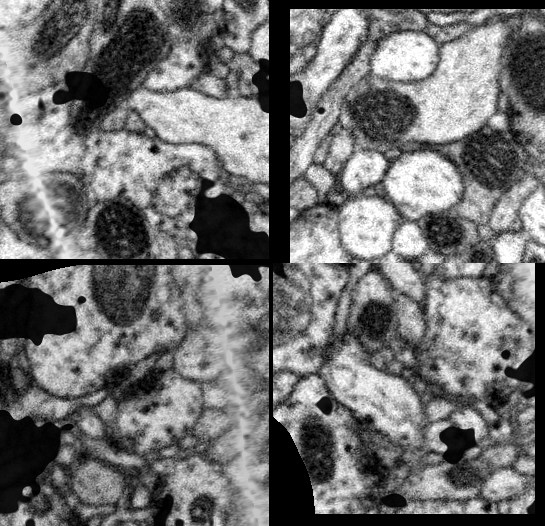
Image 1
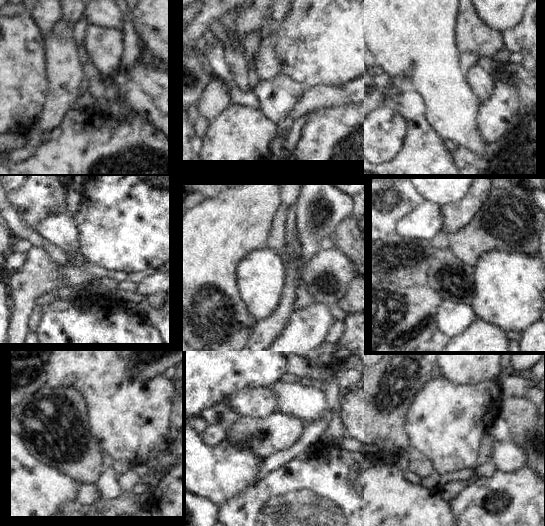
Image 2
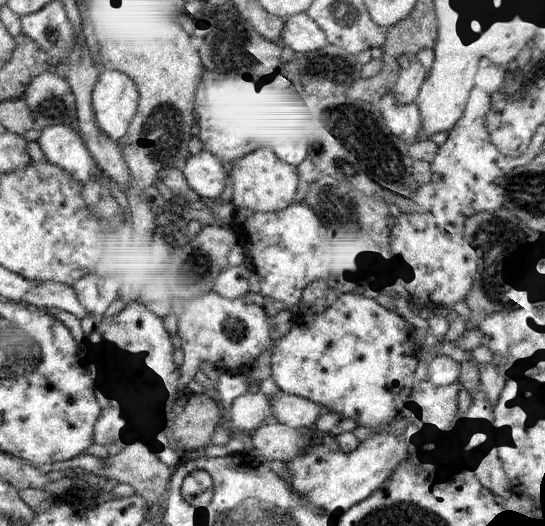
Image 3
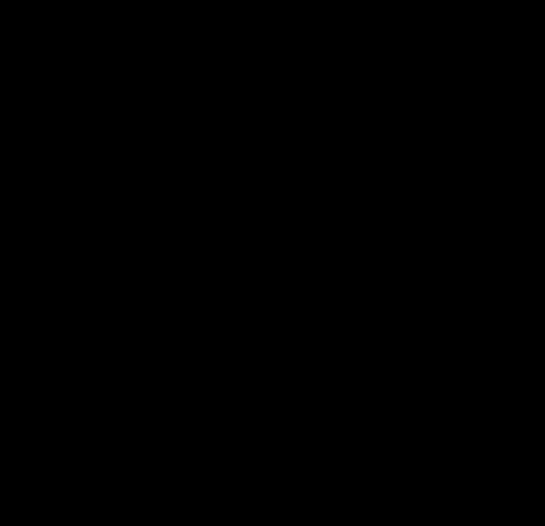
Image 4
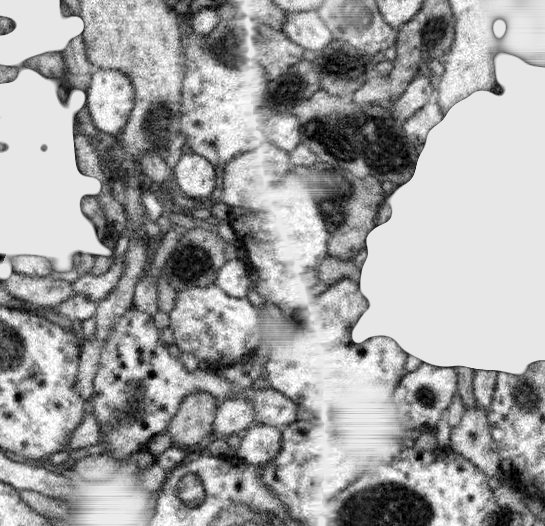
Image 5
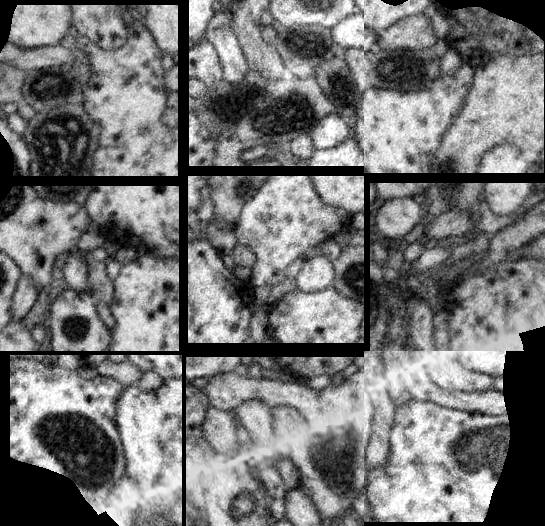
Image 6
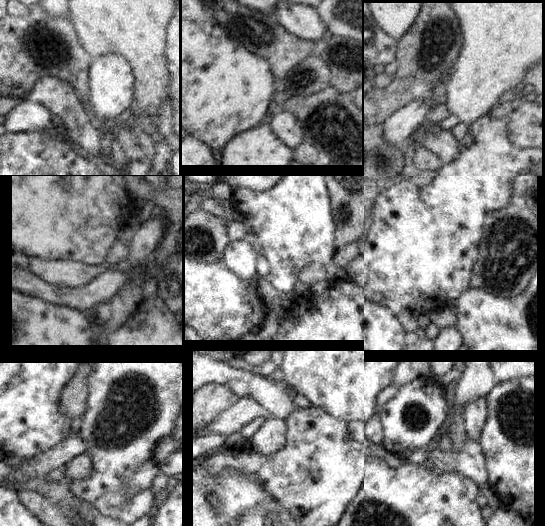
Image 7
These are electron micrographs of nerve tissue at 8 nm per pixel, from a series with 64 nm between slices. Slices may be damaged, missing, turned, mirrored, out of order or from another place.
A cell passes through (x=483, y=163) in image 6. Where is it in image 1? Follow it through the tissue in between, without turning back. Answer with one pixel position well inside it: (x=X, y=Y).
(x=408, y=56)

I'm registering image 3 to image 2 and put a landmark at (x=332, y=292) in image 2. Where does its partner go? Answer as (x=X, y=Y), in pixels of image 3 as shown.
(x=41, y=114)

